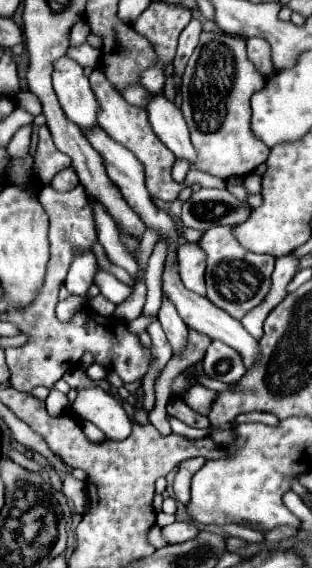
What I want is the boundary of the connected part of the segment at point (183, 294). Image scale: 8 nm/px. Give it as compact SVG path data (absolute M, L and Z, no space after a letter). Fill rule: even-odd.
M174 263L174 265L164 265L162 291L164 291L164 295L174 303L178 315L182 317L182 321L184 321L188 327L192 327L192 329L196 329L196 331L200 331L200 333L206 333L210 339L220 339L222 343L226 343L226 345L230 345L232 349L236 349L236 351L242 355L246 367L250 367L250 365L256 361L256 355L260 355L260 353L258 353L258 341L256 341L248 331L244 331L244 327L240 325L240 321L232 319L226 311L220 311L220 309L218 309L214 303L210 303L206 297L198 297L196 293L188 291L188 289L182 285L182 281L180 281L178 263Z

